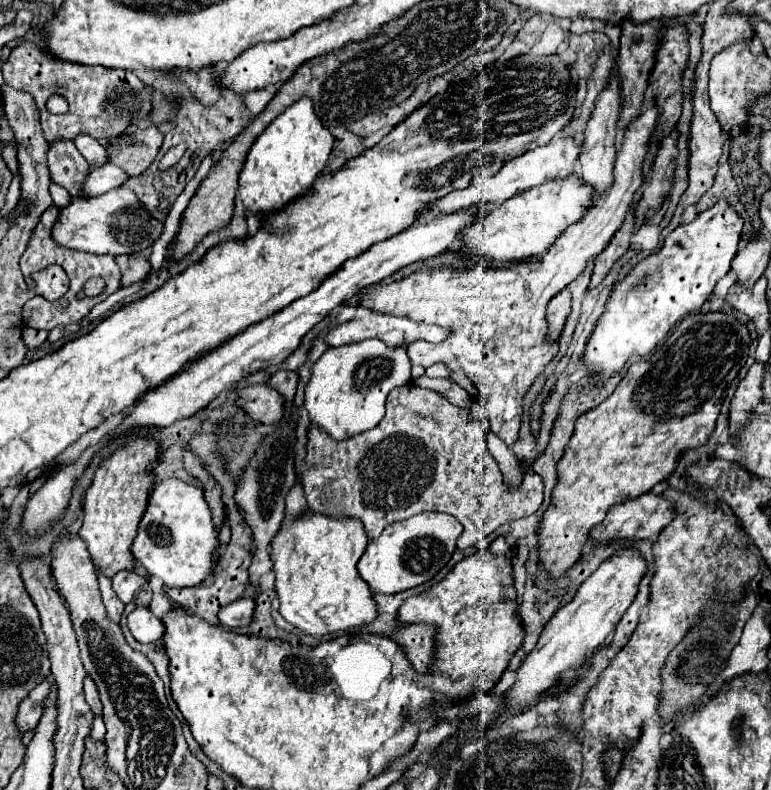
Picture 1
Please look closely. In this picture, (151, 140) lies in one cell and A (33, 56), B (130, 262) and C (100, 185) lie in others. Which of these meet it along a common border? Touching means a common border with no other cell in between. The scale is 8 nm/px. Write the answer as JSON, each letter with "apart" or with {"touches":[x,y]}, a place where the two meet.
{"A":{"touches":[116,137]},"B":"apart","C":{"touches":[120,167]}}

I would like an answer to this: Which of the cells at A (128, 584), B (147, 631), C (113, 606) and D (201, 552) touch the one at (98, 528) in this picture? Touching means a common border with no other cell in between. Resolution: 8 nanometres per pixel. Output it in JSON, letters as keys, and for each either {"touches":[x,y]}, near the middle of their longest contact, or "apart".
{"A":{"touches":[121,570]},"B":"apart","C":{"touches":[102,571]},"D":{"touches":[139,522]}}

